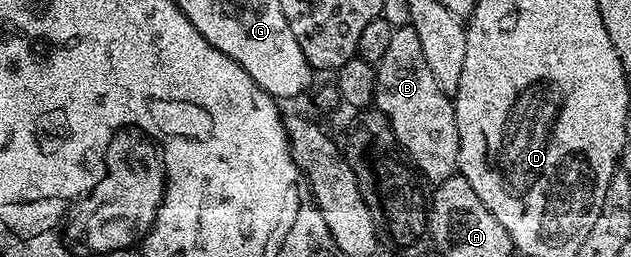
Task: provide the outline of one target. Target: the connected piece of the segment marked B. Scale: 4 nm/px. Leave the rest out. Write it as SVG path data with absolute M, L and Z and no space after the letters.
M409 23L394 28L391 40L387 42L387 51L383 51L376 66L375 105L389 121L397 142L405 150L405 156L413 162L418 174L426 182L436 183L454 176L458 172L459 127L453 102L435 83L435 78L427 67L419 35Z

